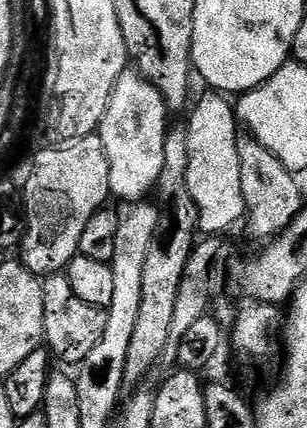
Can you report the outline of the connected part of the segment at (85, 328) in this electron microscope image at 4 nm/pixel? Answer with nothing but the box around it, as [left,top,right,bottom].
[43,274,107,366]

